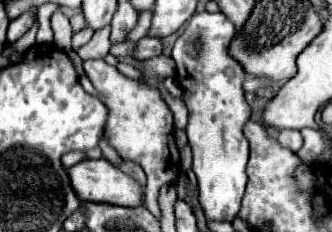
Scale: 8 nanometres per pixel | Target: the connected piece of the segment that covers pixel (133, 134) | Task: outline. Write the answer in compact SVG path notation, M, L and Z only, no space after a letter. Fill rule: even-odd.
M86 60L84 62L84 72L90 78L92 86L98 92L98 98L102 98L108 106L108 120L102 130L102 138L108 140L108 144L124 158L130 160L138 166L142 166L146 178L148 178L148 188L146 188L146 208L156 214L158 210L158 190L164 184L176 182L178 172L176 170L166 170L170 164L170 158L176 154L174 146L174 122L172 122L172 112L162 100L158 88L148 86L144 82L126 78L116 66L106 64L104 60Z

